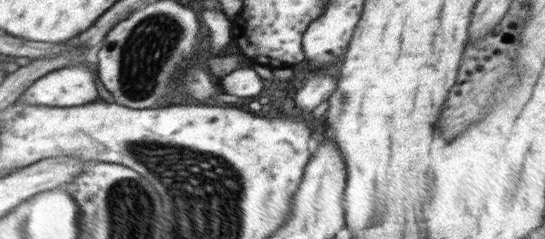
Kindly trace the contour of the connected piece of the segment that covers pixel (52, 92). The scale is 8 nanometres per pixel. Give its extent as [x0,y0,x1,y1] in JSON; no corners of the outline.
[16,65,98,106]

